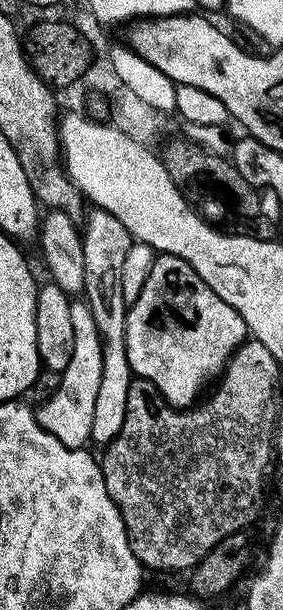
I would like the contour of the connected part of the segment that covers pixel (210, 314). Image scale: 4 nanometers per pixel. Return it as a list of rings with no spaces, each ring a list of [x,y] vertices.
[[[176,255],[155,256],[152,272],[136,303],[126,310],[130,369],[135,378],[152,382],[175,409],[193,406],[203,396],[202,388],[221,374],[230,356],[247,337],[248,330],[239,313],[228,307],[228,303],[196,275],[194,268]]]

